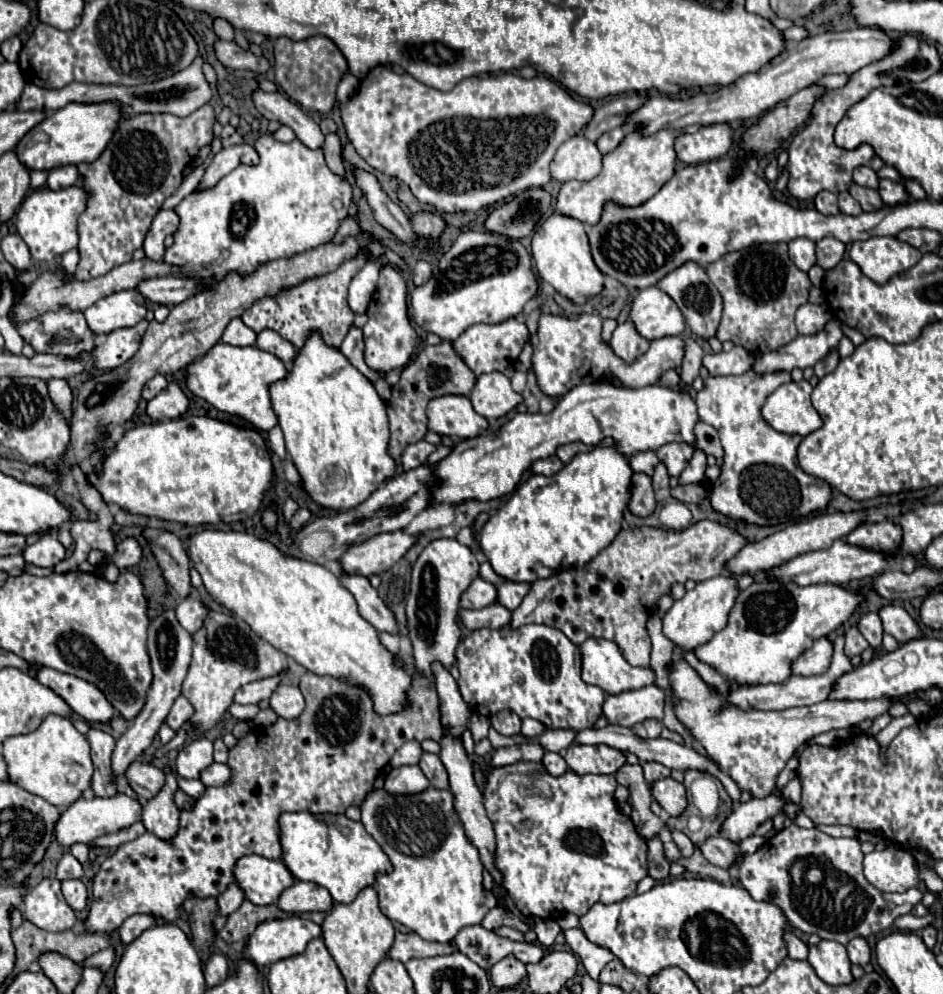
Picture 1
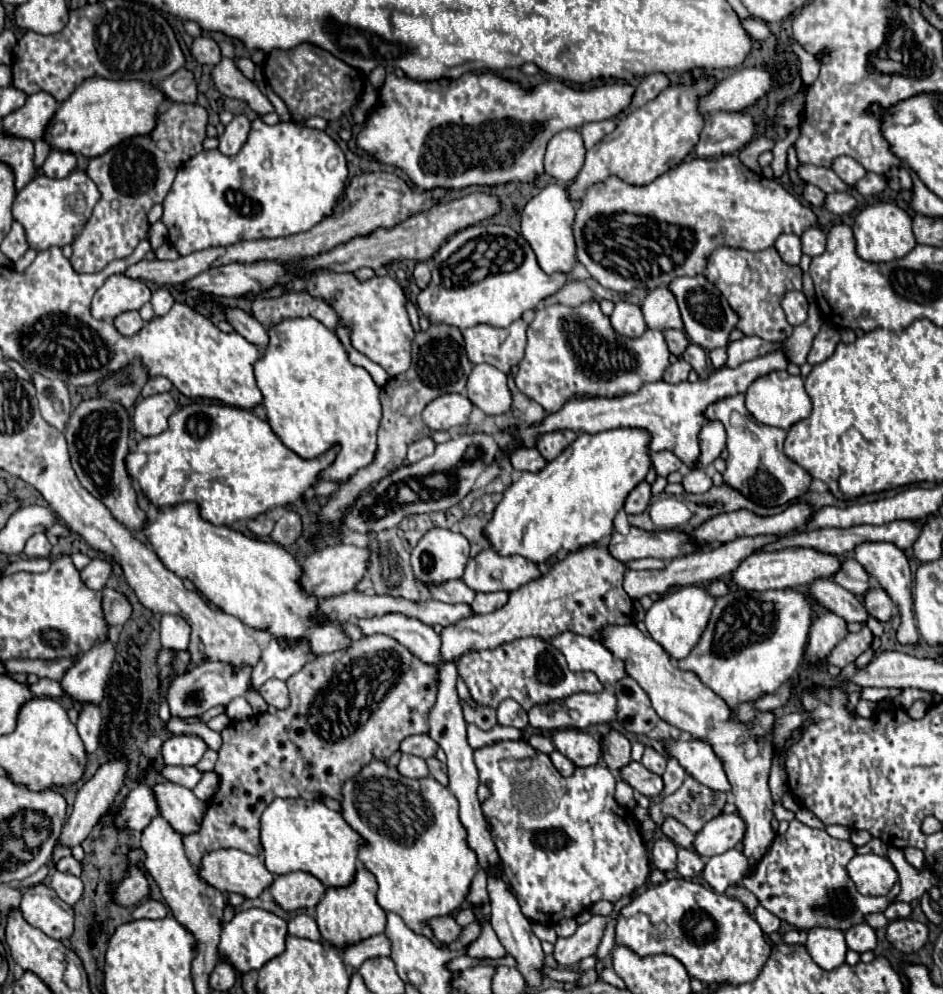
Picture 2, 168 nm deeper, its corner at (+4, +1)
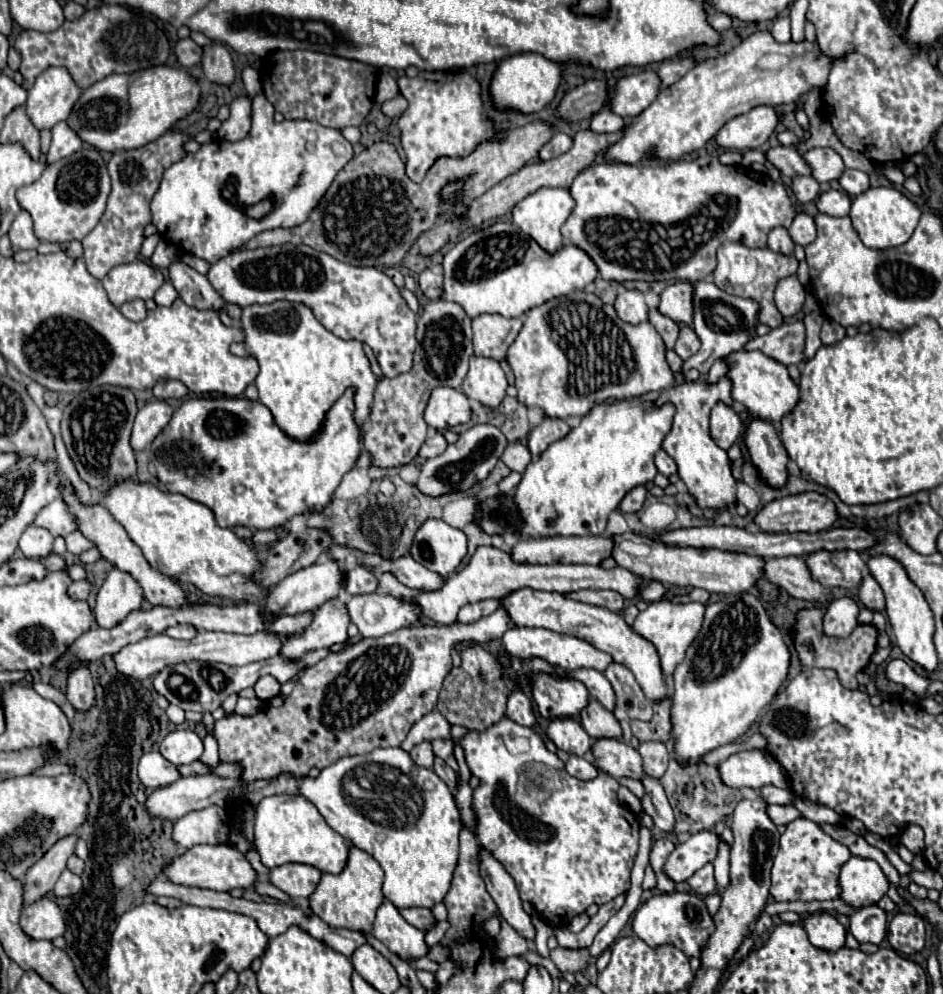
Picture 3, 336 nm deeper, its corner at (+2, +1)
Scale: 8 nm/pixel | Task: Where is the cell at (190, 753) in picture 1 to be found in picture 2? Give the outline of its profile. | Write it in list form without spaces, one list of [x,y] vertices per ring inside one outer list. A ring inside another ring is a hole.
[[[173,735],[163,743],[163,759],[167,765],[195,765],[207,745],[197,735]]]

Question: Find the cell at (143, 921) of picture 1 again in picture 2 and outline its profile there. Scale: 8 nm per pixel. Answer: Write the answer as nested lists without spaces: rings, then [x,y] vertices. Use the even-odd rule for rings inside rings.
[[[145,899],[135,911],[133,911],[133,919],[161,919],[169,913],[169,907],[161,901],[155,899]]]

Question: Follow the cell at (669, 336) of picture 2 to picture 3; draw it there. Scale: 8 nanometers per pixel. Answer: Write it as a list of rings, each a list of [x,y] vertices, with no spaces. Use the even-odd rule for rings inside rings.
[[[651,309],[649,311],[649,323],[659,331],[659,335],[665,341],[665,347],[667,349],[673,349],[675,347],[675,341],[679,337],[679,325],[675,325],[669,317],[663,317],[657,309]]]

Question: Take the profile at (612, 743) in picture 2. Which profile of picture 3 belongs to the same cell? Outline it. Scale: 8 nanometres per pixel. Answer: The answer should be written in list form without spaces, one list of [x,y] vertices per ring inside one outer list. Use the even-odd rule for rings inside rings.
[[[591,699],[591,705],[587,705],[587,709],[583,709],[581,717],[581,725],[583,729],[589,733],[591,739],[599,741],[603,737],[621,737],[621,725],[615,719],[615,715],[611,711],[607,711],[599,701]]]

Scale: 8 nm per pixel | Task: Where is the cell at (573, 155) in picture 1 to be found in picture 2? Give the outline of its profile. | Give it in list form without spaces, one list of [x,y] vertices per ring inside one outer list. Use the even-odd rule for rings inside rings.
[[[579,131],[557,133],[545,151],[545,173],[557,179],[557,183],[569,183],[585,161],[585,145]]]

